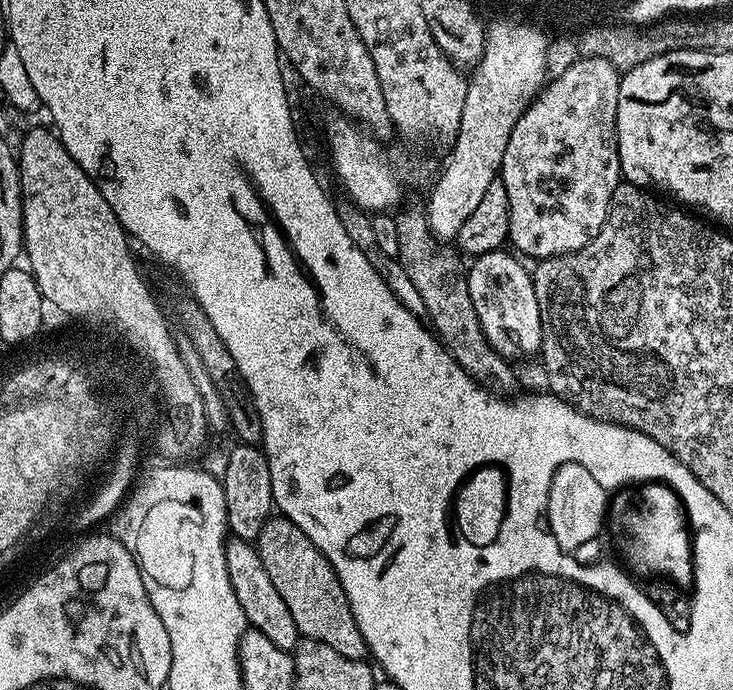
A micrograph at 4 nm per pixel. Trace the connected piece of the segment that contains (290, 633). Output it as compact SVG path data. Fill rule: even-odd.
M237 538L229 540L226 544L224 562L230 586L236 595L238 606L244 612L245 621L262 634L266 634L266 638L274 646L285 650L291 649L298 639L294 618L290 618L290 610L286 610L286 602L282 602L278 590L274 590L274 582L270 582L270 574L266 574L262 566L262 558L249 541Z

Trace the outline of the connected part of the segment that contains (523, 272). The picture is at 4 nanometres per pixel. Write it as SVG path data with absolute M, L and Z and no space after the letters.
M504 251L483 252L471 261L472 265L469 266L468 270L466 269L470 299L474 304L474 309L478 312L484 335L488 337L489 341L496 342L496 340L506 339L507 336L513 336L520 343L520 348L524 354L532 354L528 352L534 351L539 346L540 340L542 341L542 325L539 320L532 277L529 269L527 267L524 269L519 264L521 261L511 251L508 251L509 253Z

